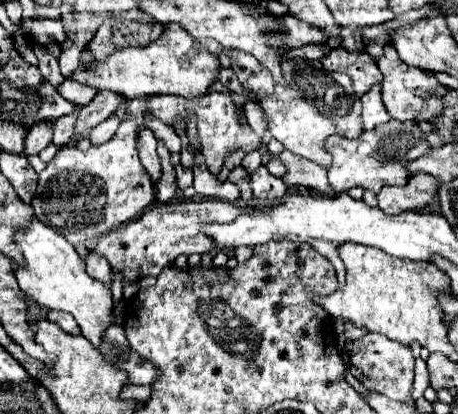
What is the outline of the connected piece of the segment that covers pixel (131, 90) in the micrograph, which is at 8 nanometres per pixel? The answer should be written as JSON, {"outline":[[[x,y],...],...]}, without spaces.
{"outline":[[[165,25],[159,39],[151,41],[149,45],[123,45],[117,47],[107,59],[93,61],[85,69],[77,67],[75,73],[71,73],[71,81],[93,85],[97,89],[109,89],[117,95],[123,95],[127,99],[137,99],[145,95],[157,95],[157,93],[171,93],[181,97],[199,97],[207,91],[213,79],[217,79],[219,59],[199,51],[197,57],[187,59],[185,53],[193,47],[193,37],[185,33],[179,25]]]}

